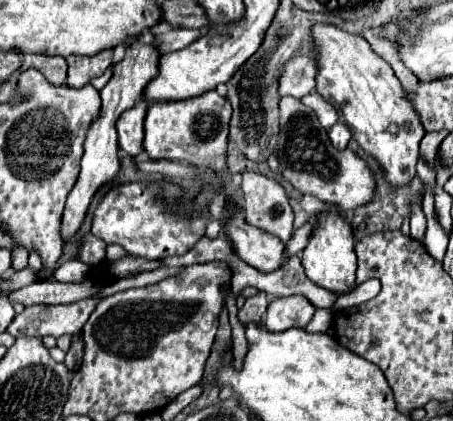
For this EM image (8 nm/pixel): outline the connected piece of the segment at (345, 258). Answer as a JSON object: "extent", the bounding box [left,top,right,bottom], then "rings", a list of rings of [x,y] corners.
{"extent":[302,212,356,296],"rings":[[[328,212],[328,214],[316,218],[314,234],[310,236],[310,242],[302,252],[302,266],[306,270],[306,276],[314,284],[318,284],[320,288],[326,288],[338,296],[356,288],[354,236],[352,236],[350,224],[338,212]]]}

